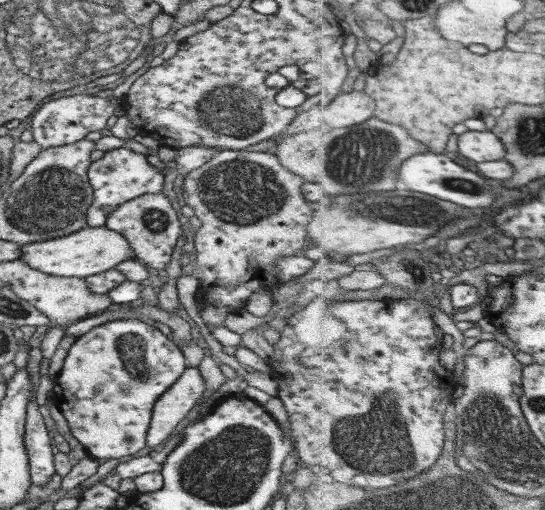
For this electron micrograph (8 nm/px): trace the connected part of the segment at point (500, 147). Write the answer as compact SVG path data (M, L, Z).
M493 130L464 133L459 139L459 150L477 163L504 160L508 156L505 141Z

